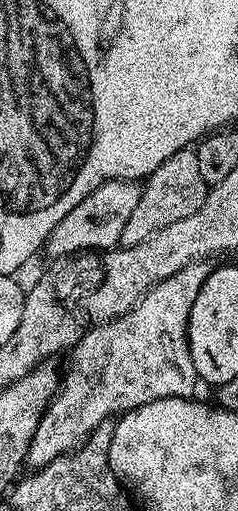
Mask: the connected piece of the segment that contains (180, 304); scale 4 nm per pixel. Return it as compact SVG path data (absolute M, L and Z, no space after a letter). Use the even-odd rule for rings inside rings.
M207 261L191 262L168 279L154 284L136 306L120 318L102 323L88 333L79 335L80 343L68 362L68 371L63 371L62 385L57 389L56 397L48 403L32 437L26 459L29 467L32 465L32 468L39 468L50 464L61 454L71 454L81 442L88 439L96 427L113 416L123 414L125 410L137 410L142 404L163 398L191 399L195 395L192 393L198 387L198 379L188 347L188 321L190 308L194 308L194 300L198 300L198 292L202 292L202 284L206 284L209 269Z

